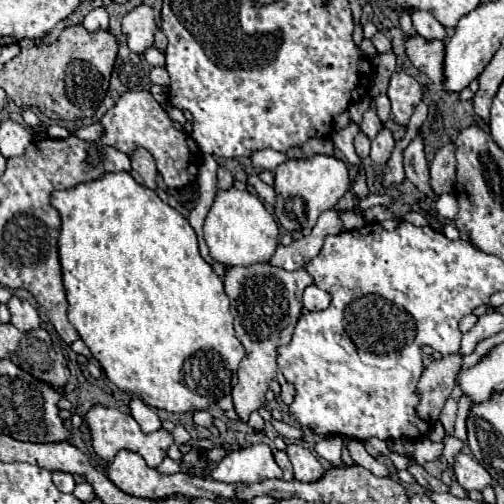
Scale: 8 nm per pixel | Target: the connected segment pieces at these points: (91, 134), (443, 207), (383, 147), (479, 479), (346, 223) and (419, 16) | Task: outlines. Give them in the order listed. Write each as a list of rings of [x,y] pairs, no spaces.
[[[90,124],[90,126],[82,126],[82,128],[72,130],[72,134],[82,138],[82,140],[96,140],[100,136],[100,132],[102,132],[100,124]]]
[[[452,193],[442,194],[435,203],[437,214],[450,220],[454,220],[458,214],[458,204],[452,198],[454,198],[454,194]]]
[[[382,128],[382,130],[378,132],[378,136],[372,140],[372,150],[370,150],[372,162],[378,164],[378,166],[384,166],[384,164],[390,160],[392,148],[394,148],[392,134],[390,134],[386,128]]]
[[[462,452],[456,456],[454,474],[456,474],[458,484],[462,488],[466,488],[468,492],[470,490],[482,492],[486,486],[492,484],[492,476],[476,460],[472,460],[472,456],[466,456]]]
[[[343,211],[340,216],[345,230],[359,229],[366,224],[362,217],[356,215],[352,211]]]
[[[412,12],[412,22],[418,36],[426,40],[444,40],[446,28],[430,12]]]

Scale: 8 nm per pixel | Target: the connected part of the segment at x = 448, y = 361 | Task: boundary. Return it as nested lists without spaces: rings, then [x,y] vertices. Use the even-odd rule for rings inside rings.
[[[450,354],[450,356],[444,356],[442,360],[432,360],[426,366],[418,382],[418,394],[420,394],[418,416],[420,418],[428,422],[438,420],[440,410],[456,384],[456,374],[460,370],[460,364],[462,364],[462,356]]]

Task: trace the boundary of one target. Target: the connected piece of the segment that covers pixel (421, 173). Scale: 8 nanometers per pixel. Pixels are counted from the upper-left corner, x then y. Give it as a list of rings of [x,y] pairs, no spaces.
[[[416,134],[416,138],[404,148],[404,172],[416,188],[428,196],[428,166],[424,158],[424,136]]]

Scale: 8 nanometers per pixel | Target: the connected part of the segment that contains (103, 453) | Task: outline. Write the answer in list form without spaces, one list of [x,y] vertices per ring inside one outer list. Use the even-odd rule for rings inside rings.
[[[92,406],[92,408],[86,412],[84,420],[88,422],[88,428],[90,428],[90,432],[92,432],[92,448],[94,448],[94,452],[96,452],[104,462],[108,462],[108,464],[110,464],[110,460],[116,456],[116,452],[118,452],[120,448],[124,448],[124,450],[130,450],[130,452],[140,454],[150,468],[156,468],[156,466],[164,460],[166,450],[168,450],[168,446],[172,444],[172,434],[166,432],[164,428],[162,428],[162,430],[156,430],[156,432],[152,432],[152,434],[144,434],[144,432],[138,428],[138,422],[136,422],[130,414],[122,414],[122,412],[116,410],[116,408]]]

